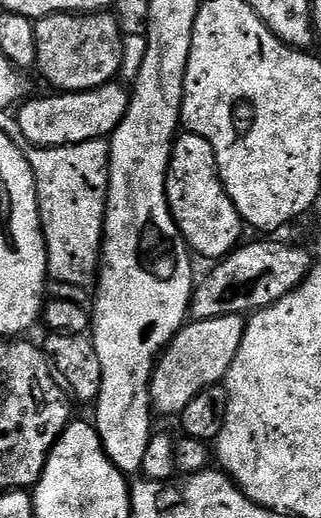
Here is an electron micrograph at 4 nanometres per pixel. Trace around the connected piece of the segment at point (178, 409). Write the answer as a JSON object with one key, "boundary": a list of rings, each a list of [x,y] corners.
{"boundary":[[[222,316],[208,320],[192,319],[184,324],[171,343],[159,353],[151,374],[151,404],[163,416],[178,417],[201,394],[201,390],[222,385],[229,366],[237,358],[241,338],[247,329],[247,320],[241,316]]]}

